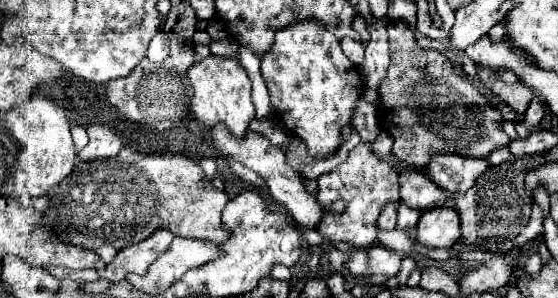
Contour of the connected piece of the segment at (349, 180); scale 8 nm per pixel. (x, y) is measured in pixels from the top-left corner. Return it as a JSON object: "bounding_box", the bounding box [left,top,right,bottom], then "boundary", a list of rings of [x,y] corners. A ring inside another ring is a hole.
{"bounding_box":[317,144,399,250],"boundary":[[[357,144],[349,158],[337,166],[337,170],[331,170],[317,178],[317,200],[323,208],[323,218],[317,226],[317,232],[323,238],[329,238],[333,242],[349,242],[359,250],[369,250],[371,244],[377,240],[377,218],[385,204],[399,200],[399,186],[397,186],[397,170],[387,162],[371,152],[371,144]],[[343,200],[345,208],[343,212],[333,212],[333,202]]]}

